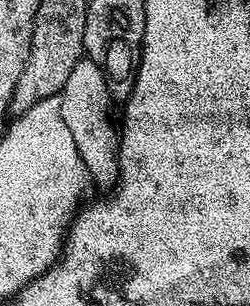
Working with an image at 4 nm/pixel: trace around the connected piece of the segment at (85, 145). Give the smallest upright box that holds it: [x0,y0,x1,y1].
[58,57,119,188]

